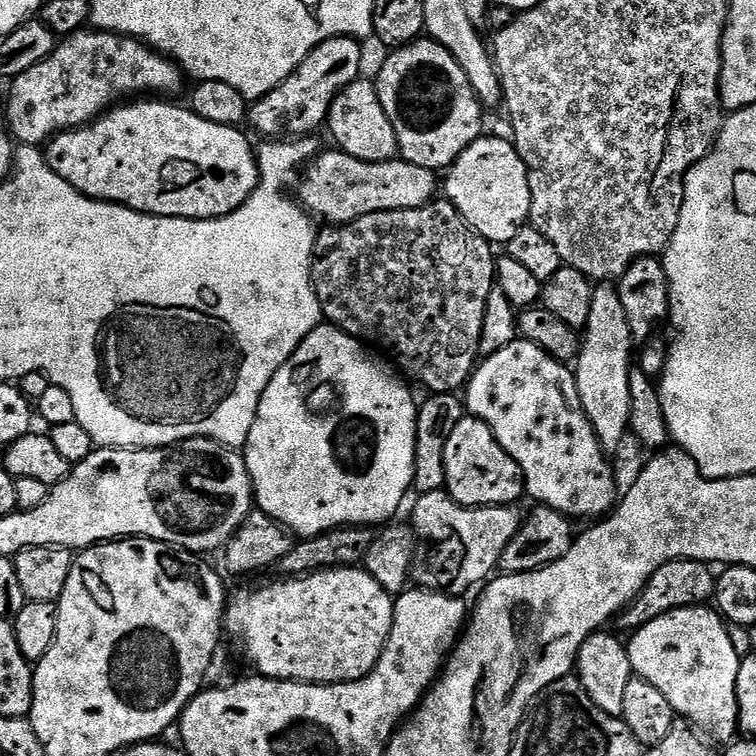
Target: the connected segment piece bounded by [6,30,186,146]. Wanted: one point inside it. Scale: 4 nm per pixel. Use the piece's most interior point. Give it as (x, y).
(88, 73)

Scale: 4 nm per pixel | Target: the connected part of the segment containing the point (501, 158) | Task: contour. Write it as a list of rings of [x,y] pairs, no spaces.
[[[481,135],[479,140],[469,146],[460,155],[451,168],[447,169],[448,181],[443,181],[442,188],[446,193],[449,204],[459,210],[462,218],[472,227],[479,236],[496,246],[506,246],[514,234],[518,234],[520,228],[525,227],[530,220],[530,182],[528,181],[528,171],[518,154],[515,143],[511,139],[503,140],[500,136]]]

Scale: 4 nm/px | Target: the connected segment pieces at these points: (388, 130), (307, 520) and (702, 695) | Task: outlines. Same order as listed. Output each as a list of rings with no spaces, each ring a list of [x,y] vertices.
[[[361,78],[350,82],[338,93],[328,111],[326,128],[327,131],[332,131],[332,136],[336,139],[335,147],[354,158],[366,162],[397,159],[398,138],[394,134],[394,126],[390,126],[386,118],[386,110],[382,110],[382,102],[371,79]]]
[[[322,322],[296,347],[294,354],[278,370],[278,374],[274,374],[270,386],[266,386],[262,394],[262,402],[258,402],[258,414],[254,418],[254,426],[250,426],[248,440],[242,449],[243,458],[252,479],[254,504],[259,511],[274,518],[297,537],[317,536],[323,532],[329,532],[331,528],[345,526],[377,526],[376,524],[380,523],[383,525],[395,517],[392,515],[399,510],[404,495],[412,488],[414,450],[416,449],[416,413],[418,411],[412,397],[412,389],[402,379],[399,371],[393,370],[387,363],[384,365],[382,361],[375,360],[371,354],[373,355],[361,341],[355,340],[341,328],[335,328],[333,324]]]
[[[715,607],[679,608],[654,618],[654,622],[645,624],[643,628],[635,629],[631,633],[632,641],[629,639],[626,644],[633,673],[659,690],[666,702],[670,702],[677,717],[687,720],[693,726],[699,726],[705,733],[723,742],[731,741],[738,732],[736,687],[742,659],[741,653],[736,653],[736,644],[728,631],[729,625]]]

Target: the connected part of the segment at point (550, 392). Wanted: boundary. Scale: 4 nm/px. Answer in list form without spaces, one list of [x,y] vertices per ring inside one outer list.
[[[517,338],[513,344],[506,346],[502,350],[498,350],[498,354],[483,357],[477,363],[473,373],[468,378],[466,385],[466,408],[471,415],[476,416],[482,422],[486,422],[486,426],[492,428],[494,438],[498,438],[498,442],[502,446],[502,450],[506,450],[506,454],[510,454],[510,458],[514,458],[514,462],[518,462],[518,466],[524,475],[524,490],[530,497],[536,499],[537,505],[553,508],[569,518],[577,518],[576,516],[596,516],[592,518],[603,518],[616,507],[618,503],[618,491],[616,489],[615,474],[613,472],[613,461],[606,455],[604,447],[600,444],[600,440],[594,434],[594,426],[590,426],[590,418],[586,418],[586,414],[582,410],[582,402],[578,398],[578,382],[576,381],[576,373],[565,361],[555,360],[546,350],[542,350],[537,344],[531,344],[530,341]]]

